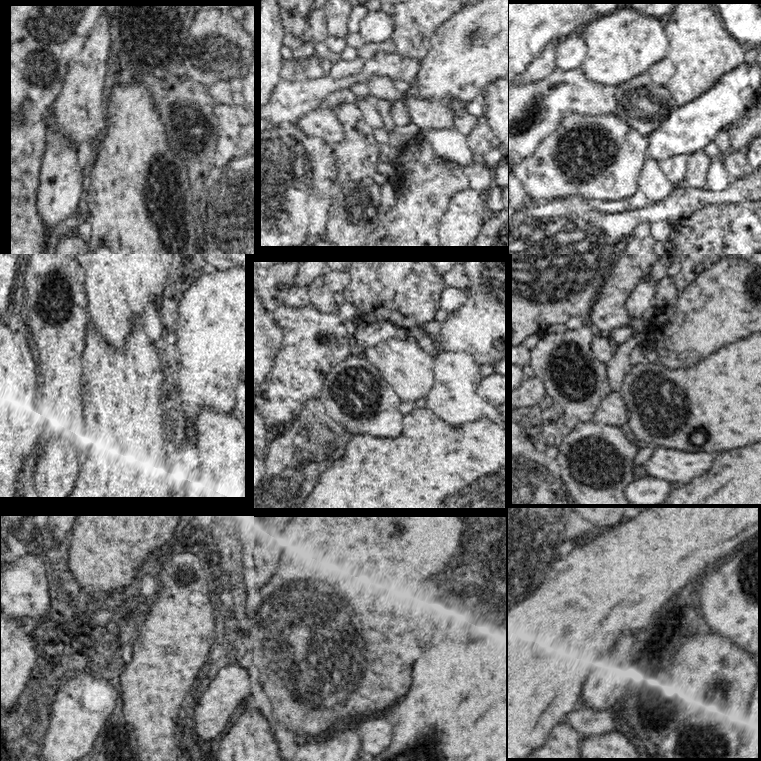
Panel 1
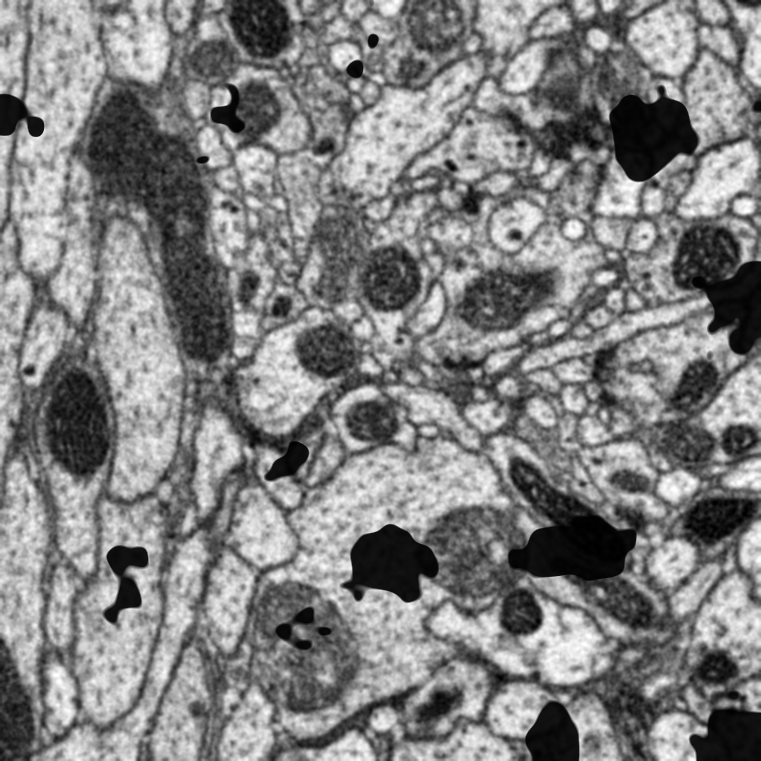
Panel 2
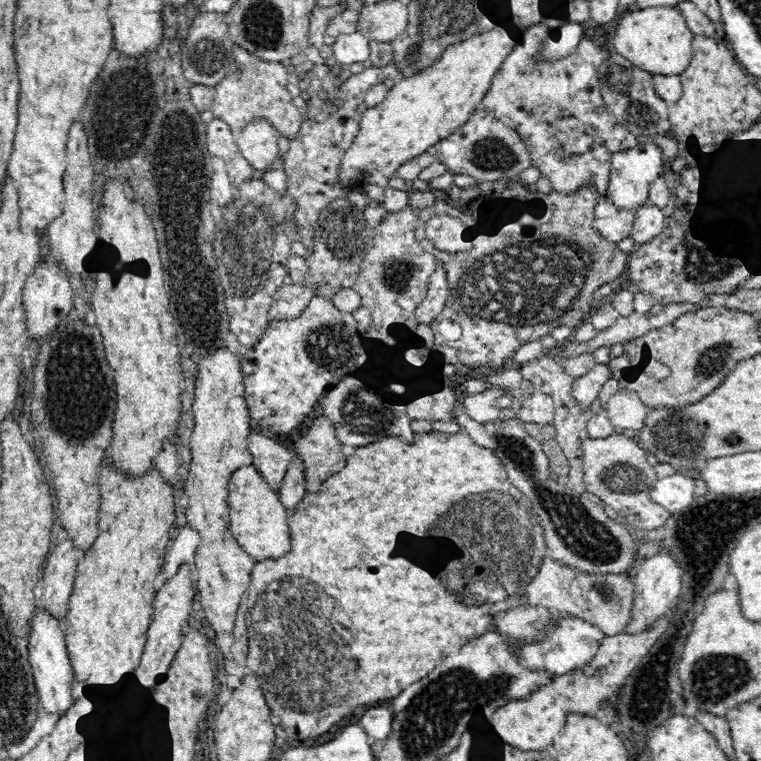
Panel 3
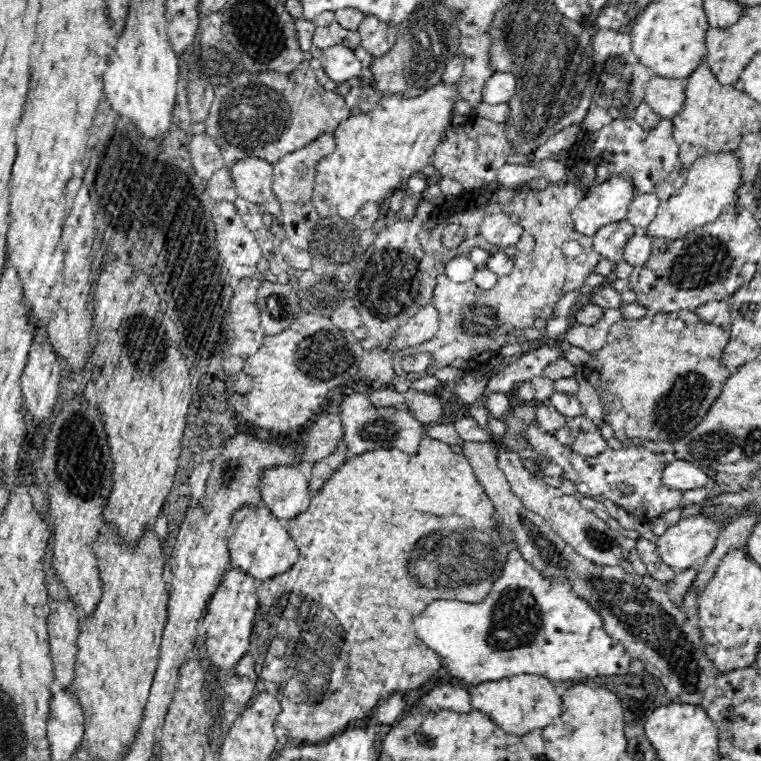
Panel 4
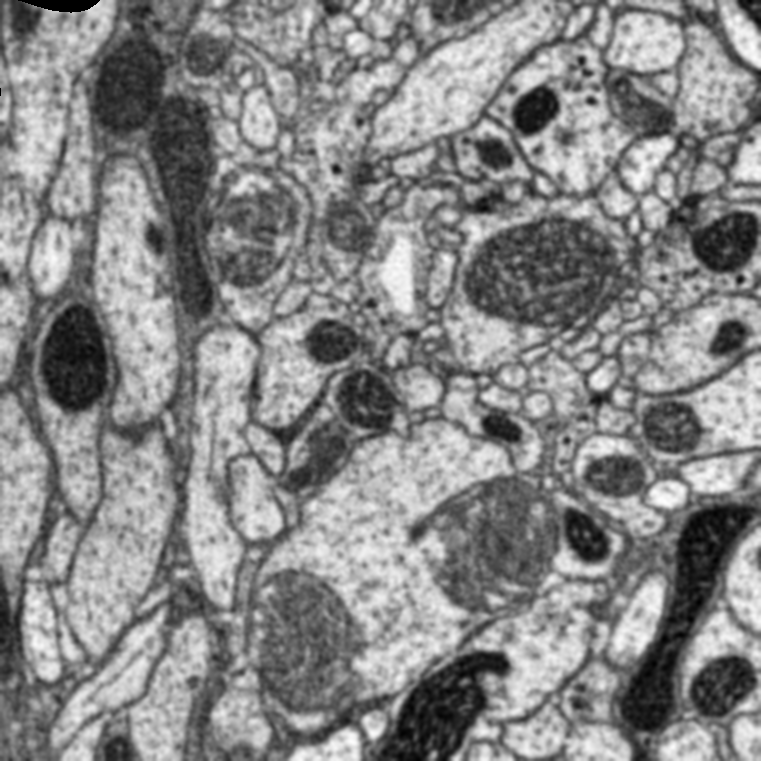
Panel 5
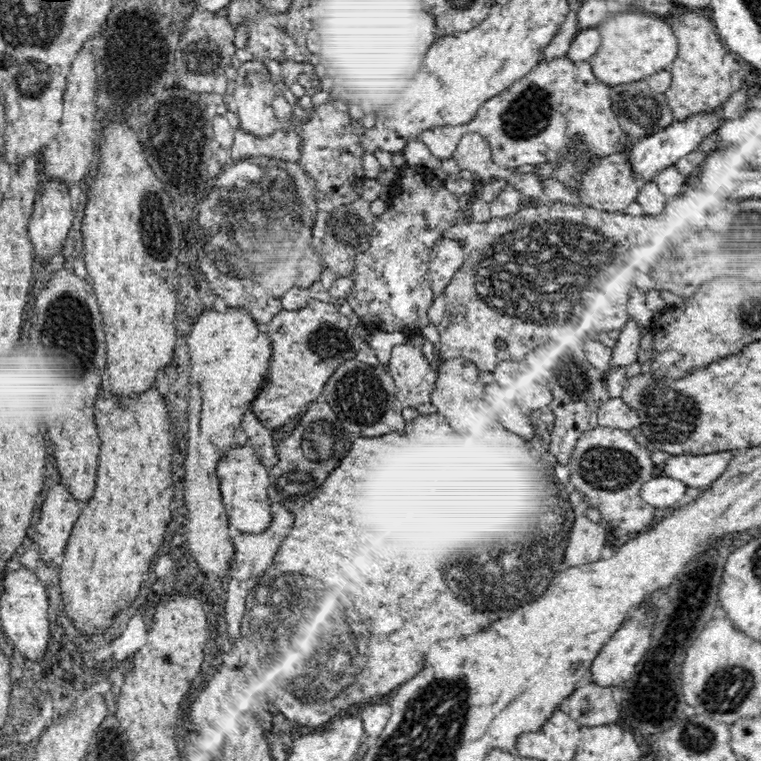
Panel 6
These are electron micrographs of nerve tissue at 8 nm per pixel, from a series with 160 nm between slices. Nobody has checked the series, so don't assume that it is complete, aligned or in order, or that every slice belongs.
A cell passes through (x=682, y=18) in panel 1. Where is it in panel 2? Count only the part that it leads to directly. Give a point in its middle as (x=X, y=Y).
(x=717, y=110)

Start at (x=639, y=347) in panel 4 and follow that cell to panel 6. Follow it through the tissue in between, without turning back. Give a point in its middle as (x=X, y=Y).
(x=728, y=312)

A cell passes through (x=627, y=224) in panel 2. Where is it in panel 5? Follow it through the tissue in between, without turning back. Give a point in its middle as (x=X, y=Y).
(x=616, y=201)

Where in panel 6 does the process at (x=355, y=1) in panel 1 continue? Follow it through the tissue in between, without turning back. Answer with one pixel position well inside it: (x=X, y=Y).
(x=278, y=36)

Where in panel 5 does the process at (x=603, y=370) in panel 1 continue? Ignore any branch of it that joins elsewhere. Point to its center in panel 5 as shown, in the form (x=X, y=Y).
(x=575, y=405)

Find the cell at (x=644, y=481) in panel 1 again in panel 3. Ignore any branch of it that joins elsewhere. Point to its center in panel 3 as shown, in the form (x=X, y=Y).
(x=674, y=493)

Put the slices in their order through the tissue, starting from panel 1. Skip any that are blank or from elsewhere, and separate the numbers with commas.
1, 6, 5, 3, 2, 4

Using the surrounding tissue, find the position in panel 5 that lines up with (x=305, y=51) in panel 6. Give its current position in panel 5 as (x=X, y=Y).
(x=309, y=47)

